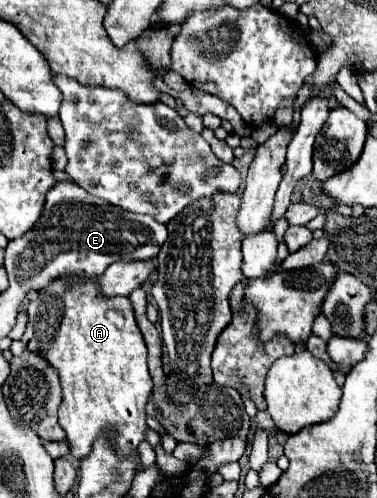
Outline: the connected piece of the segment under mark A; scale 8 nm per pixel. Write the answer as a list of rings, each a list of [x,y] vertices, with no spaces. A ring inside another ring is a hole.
[[[71,276],[57,278],[39,290],[39,298],[27,306],[29,322],[23,334],[23,344],[43,354],[57,370],[63,386],[63,402],[59,406],[59,424],[67,432],[67,442],[75,458],[85,458],[91,452],[91,444],[101,434],[103,426],[111,424],[117,430],[117,454],[127,456],[137,452],[137,444],[145,440],[145,404],[153,392],[153,382],[147,370],[147,348],[141,330],[133,316],[133,306],[129,298],[103,298],[95,278]]]

